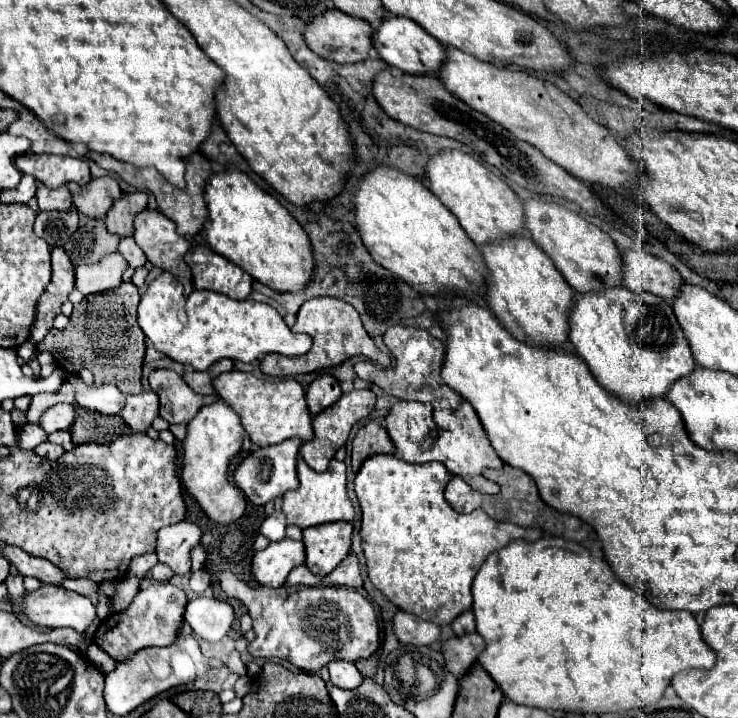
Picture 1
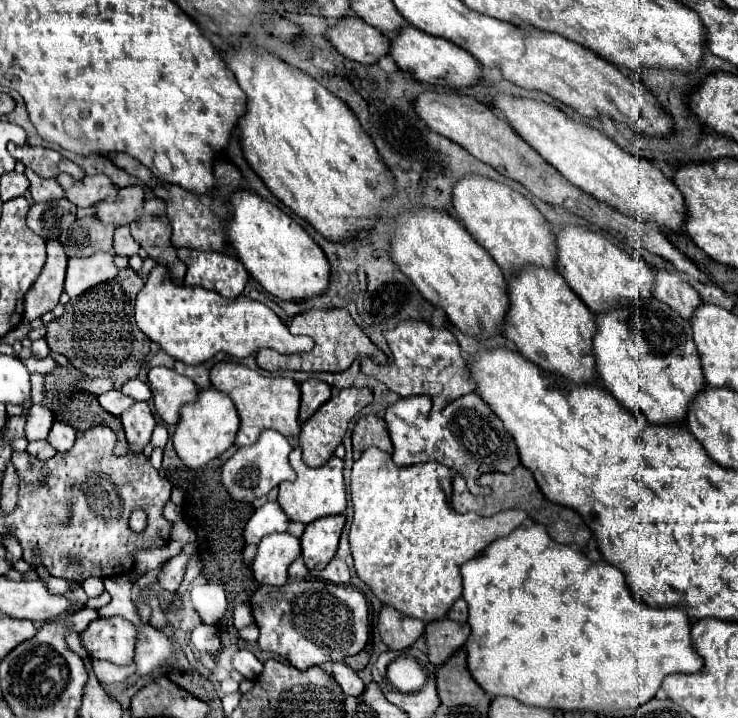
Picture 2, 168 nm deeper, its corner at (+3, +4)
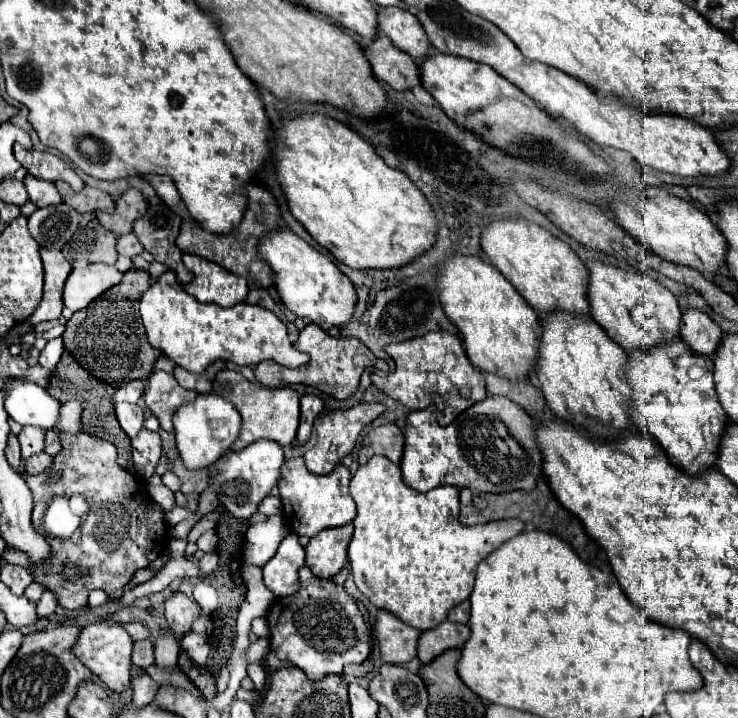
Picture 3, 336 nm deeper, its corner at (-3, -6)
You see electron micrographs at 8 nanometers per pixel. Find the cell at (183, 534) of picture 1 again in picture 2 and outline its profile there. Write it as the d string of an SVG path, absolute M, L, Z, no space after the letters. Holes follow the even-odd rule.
M179 552L177 556L169 558L163 566L161 566L161 572L159 572L159 584L169 590L169 592L175 592L181 582L183 582L183 576L185 576L185 566L187 562L193 558L193 554L185 554L185 552Z

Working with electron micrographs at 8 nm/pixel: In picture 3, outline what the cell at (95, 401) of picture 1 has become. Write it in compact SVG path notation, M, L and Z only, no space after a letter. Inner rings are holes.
M117 404L117 420L129 438L135 438L143 428L143 408L137 404Z

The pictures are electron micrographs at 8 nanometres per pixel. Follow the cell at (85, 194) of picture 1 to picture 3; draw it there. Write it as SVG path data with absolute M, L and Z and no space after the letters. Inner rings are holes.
M55 180L55 186L57 186L63 202L73 206L77 212L95 212L95 210L113 212L115 210L113 198L107 192L99 190L99 188L85 186L81 192L73 192L71 186L63 180Z

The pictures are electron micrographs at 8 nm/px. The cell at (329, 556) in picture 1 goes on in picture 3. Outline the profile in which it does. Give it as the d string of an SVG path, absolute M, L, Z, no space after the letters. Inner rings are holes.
M353 524L329 528L313 536L307 544L307 566L319 578L333 578L347 564L347 544L353 536Z

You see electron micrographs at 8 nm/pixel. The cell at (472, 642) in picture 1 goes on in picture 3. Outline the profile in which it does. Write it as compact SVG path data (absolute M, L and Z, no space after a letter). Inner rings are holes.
M445 620L439 626L421 632L417 656L421 662L431 662L433 658L437 658L437 654L441 654L449 648L461 648L467 638L469 638L467 624L457 624L457 622Z

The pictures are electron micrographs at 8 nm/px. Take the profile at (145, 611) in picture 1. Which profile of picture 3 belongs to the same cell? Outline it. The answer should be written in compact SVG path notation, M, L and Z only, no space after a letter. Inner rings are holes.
M105 618L103 622L89 624L81 630L77 642L73 644L73 654L95 674L99 680L113 692L123 692L129 688L131 682L131 650L133 650L133 640L123 628L123 624L115 622L113 618Z

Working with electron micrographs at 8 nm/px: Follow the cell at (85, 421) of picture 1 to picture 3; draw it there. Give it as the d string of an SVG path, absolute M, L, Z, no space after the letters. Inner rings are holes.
M65 350L61 360L57 362L55 372L49 378L49 386L47 386L49 394L55 398L71 398L77 400L83 406L83 414L81 414L81 426L83 432L87 432L89 436L99 436L105 438L109 442L113 442L117 446L117 454L119 454L119 466L127 466L127 462L131 462L131 440L129 436L121 430L117 418L115 418L115 406L113 406L113 396L115 396L115 388L107 382L97 380L95 376L91 376L87 370L83 370L75 358Z

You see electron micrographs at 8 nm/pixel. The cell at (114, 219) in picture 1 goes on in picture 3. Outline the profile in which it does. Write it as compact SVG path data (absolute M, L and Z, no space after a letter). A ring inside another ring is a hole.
M129 188L117 200L115 212L111 212L111 214L95 212L95 216L107 230L121 236L121 234L127 234L133 230L133 222L143 214L143 210L145 210L143 194L135 188Z

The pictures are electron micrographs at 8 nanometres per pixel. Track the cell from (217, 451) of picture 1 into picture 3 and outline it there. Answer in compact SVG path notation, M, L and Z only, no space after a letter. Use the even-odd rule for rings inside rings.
M197 394L193 402L187 402L179 406L173 414L173 434L175 434L175 446L185 462L187 468L197 470L197 468L209 468L215 460L219 460L235 442L239 434L239 412L237 408L217 396L217 394Z

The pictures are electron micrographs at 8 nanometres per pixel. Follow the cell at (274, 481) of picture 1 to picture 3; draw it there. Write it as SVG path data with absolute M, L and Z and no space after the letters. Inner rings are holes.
M253 442L253 446L247 446L241 452L227 452L207 470L213 478L219 502L239 520L247 520L251 514L257 512L257 504L271 492L271 488L277 486L283 460L283 448L277 446L277 442Z

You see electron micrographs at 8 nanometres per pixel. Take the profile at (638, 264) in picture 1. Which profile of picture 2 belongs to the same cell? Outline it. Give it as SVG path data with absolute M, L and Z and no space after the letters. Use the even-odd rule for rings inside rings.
M651 268L651 272L655 276L653 296L689 320L693 308L699 306L701 296L687 282L683 282L677 272L665 268Z

